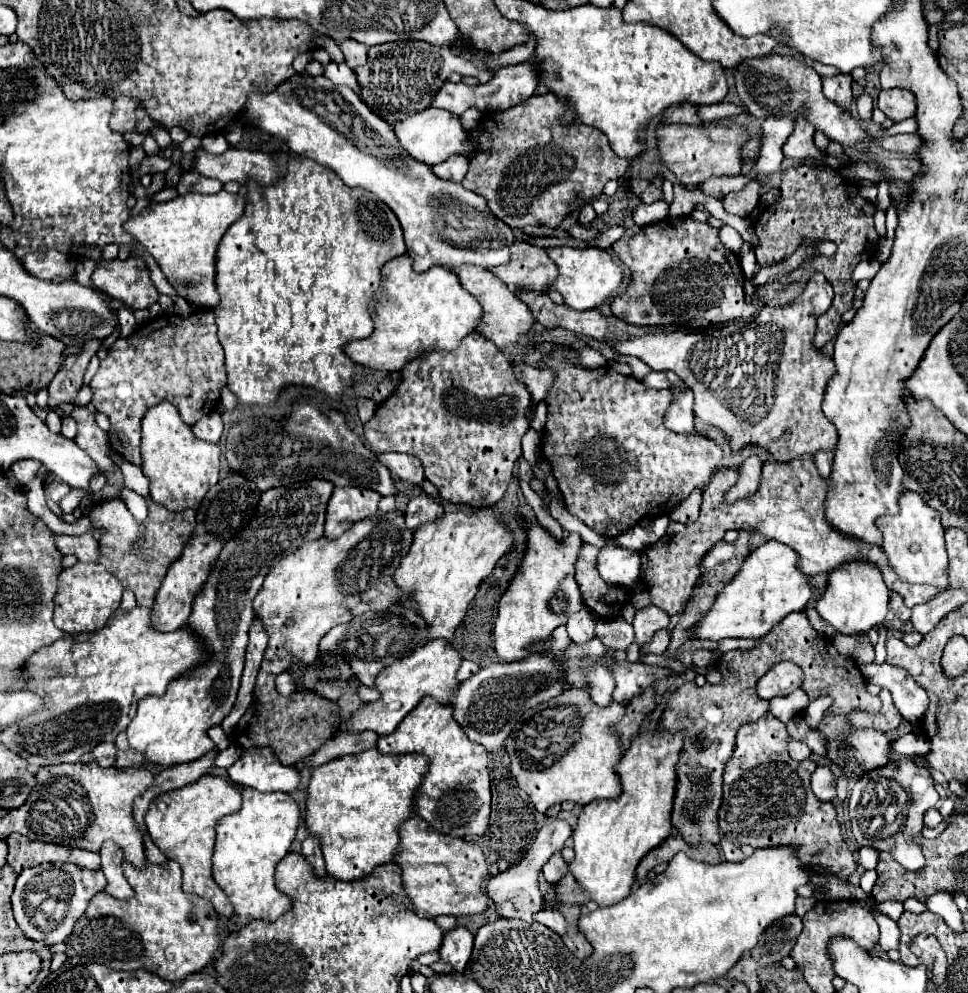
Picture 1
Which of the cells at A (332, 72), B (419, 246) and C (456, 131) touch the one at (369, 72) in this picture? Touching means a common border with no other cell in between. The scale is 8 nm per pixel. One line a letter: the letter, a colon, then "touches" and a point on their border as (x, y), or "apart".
A: touches (357, 81)
B: touches (373, 111)
C: touches (411, 114)

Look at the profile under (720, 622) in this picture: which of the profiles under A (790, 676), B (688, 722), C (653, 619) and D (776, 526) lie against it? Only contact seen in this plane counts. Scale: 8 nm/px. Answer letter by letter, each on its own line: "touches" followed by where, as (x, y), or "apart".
A: apart
B: touches (779, 622)
C: apart
D: touches (794, 553)

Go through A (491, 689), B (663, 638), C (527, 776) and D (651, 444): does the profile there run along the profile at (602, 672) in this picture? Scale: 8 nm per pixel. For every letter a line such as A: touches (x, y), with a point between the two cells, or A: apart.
A: touches (562, 664)
B: apart
C: touches (590, 696)
D: apart

